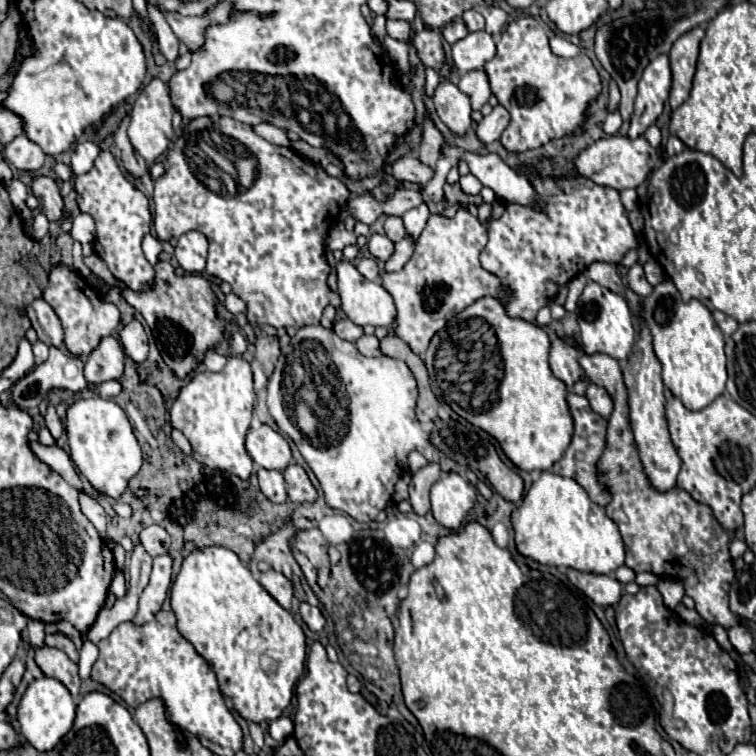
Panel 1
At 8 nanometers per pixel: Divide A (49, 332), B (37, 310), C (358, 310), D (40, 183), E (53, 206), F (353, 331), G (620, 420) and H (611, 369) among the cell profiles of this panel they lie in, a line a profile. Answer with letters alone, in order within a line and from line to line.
A B
C
D E
F
G H

